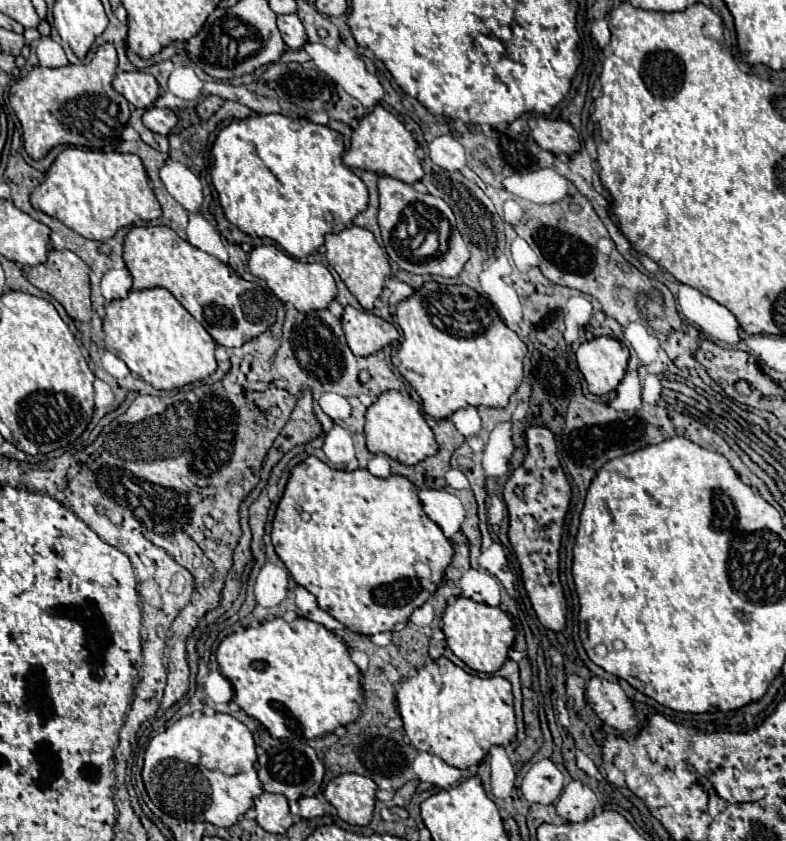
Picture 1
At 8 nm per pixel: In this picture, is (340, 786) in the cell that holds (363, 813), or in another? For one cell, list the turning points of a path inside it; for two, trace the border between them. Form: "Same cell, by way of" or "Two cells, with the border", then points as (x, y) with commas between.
Same cell, by way of (352, 811), (348, 794)

